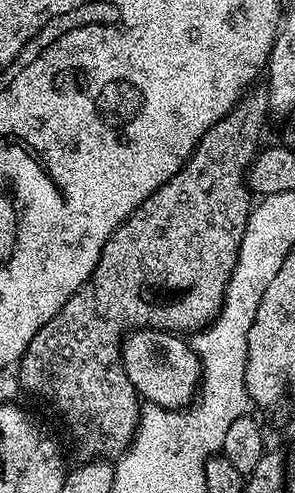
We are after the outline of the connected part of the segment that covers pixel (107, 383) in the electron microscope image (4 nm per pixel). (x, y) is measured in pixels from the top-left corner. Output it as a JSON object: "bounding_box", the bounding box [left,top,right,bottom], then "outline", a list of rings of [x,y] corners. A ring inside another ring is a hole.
{"bounding_box":[18,85,269,461],"outline":[[[256,85],[245,90],[230,109],[230,113],[226,113],[226,117],[222,117],[214,126],[206,129],[206,133],[198,141],[196,150],[188,158],[182,170],[174,177],[170,177],[170,181],[163,183],[150,197],[146,197],[146,201],[142,201],[138,210],[108,238],[98,257],[98,265],[92,276],[81,285],[78,293],[74,293],[74,297],[70,297],[70,301],[66,301],[66,305],[62,305],[62,309],[58,309],[58,313],[54,317],[50,317],[50,321],[46,321],[46,325],[42,325],[42,329],[38,329],[38,333],[34,333],[34,341],[30,341],[30,345],[24,351],[24,356],[20,358],[18,378],[21,388],[25,392],[29,391],[34,398],[49,403],[56,410],[56,415],[64,422],[64,427],[68,430],[68,435],[72,438],[77,453],[84,455],[80,457],[85,460],[91,461],[97,457],[103,457],[105,460],[112,461],[123,455],[132,443],[132,438],[136,435],[136,427],[140,424],[142,400],[136,394],[134,385],[130,385],[130,377],[126,377],[124,363],[120,360],[120,348],[125,335],[129,331],[139,331],[142,327],[148,327],[152,331],[195,333],[207,327],[219,313],[220,306],[224,303],[228,282],[234,273],[234,265],[238,261],[238,249],[242,245],[248,214],[252,212],[254,206],[254,195],[248,190],[246,182],[248,167],[252,164],[252,158],[256,156],[256,152],[261,150],[260,134],[264,131],[264,121],[269,117],[267,86]]]}

